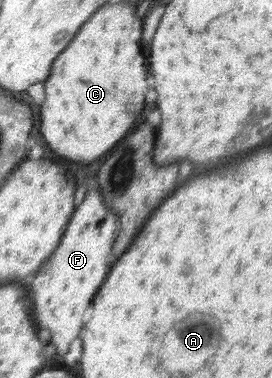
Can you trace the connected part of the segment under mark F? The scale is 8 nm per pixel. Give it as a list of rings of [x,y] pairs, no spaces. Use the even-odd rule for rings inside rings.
[[[90,187],[82,202],[75,208],[64,235],[60,239],[60,244],[52,252],[52,255],[44,261],[44,264],[40,266],[36,277],[29,285],[29,289],[32,290],[35,296],[34,309],[31,310],[31,313],[35,319],[36,327],[39,330],[46,328],[52,333],[54,341],[50,341],[49,347],[56,351],[56,357],[65,355],[66,351],[68,351],[68,345],[72,343],[72,339],[76,339],[80,329],[84,327],[93,297],[104,283],[110,270],[108,259],[119,231],[120,216],[109,211],[109,207],[102,200],[97,187]]]

